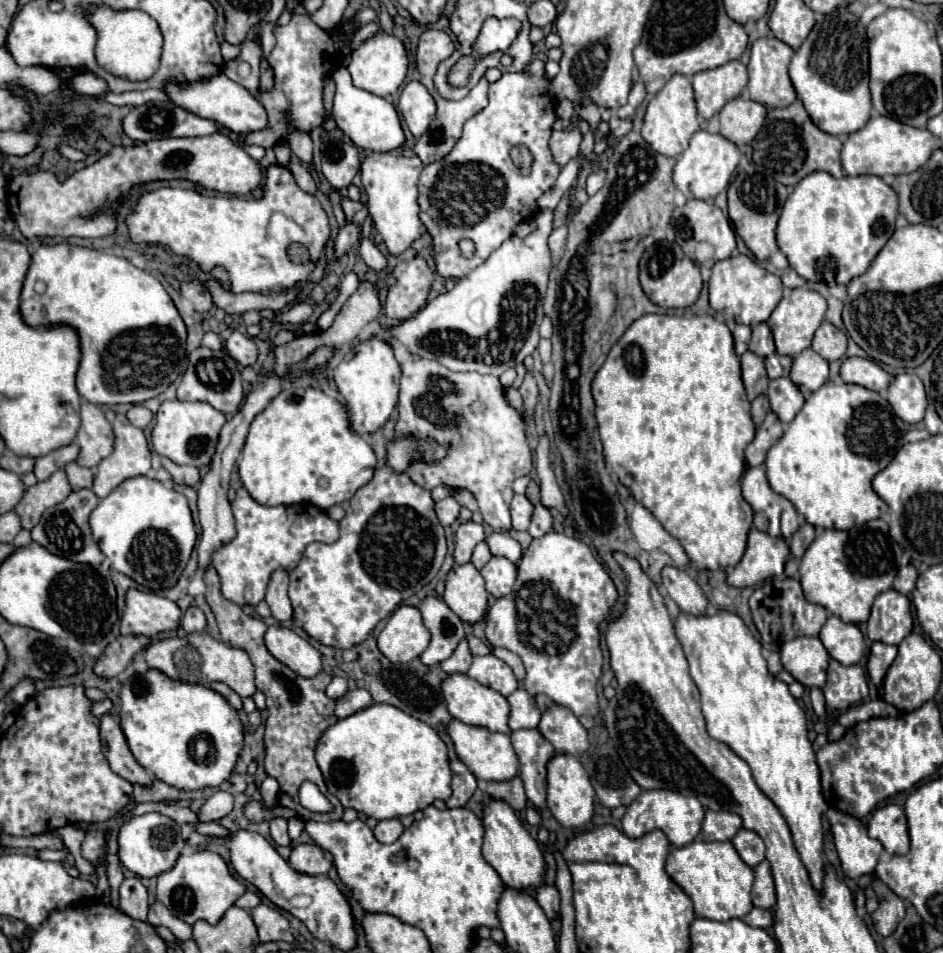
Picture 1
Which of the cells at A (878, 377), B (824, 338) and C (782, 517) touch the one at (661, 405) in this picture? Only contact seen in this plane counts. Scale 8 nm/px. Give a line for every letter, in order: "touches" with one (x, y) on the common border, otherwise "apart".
A: apart
B: apart
C: touches (745, 499)

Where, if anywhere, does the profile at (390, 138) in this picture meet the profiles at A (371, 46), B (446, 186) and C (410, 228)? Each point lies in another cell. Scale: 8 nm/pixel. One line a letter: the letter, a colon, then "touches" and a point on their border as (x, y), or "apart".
A: touches (363, 88)
B: apart
C: touches (379, 152)

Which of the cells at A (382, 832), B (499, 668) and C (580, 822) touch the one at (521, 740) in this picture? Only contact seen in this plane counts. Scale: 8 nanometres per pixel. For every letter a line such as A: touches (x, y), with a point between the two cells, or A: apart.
A: apart
B: apart
C: touches (546, 779)

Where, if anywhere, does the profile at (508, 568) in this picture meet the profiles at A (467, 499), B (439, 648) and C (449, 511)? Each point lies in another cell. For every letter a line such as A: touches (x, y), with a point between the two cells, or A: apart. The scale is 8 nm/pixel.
A: apart
B: apart
C: apart

